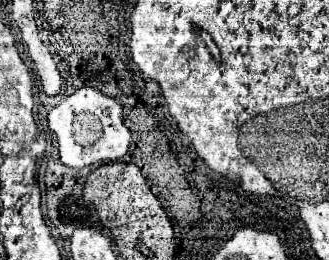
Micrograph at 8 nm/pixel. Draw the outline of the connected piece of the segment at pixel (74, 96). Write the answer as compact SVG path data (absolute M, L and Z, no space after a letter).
M82 86L68 96L50 96L46 124L58 144L58 158L62 164L80 170L92 164L108 164L122 160L130 148L130 130L122 120L122 106L114 98L104 96L100 90Z

